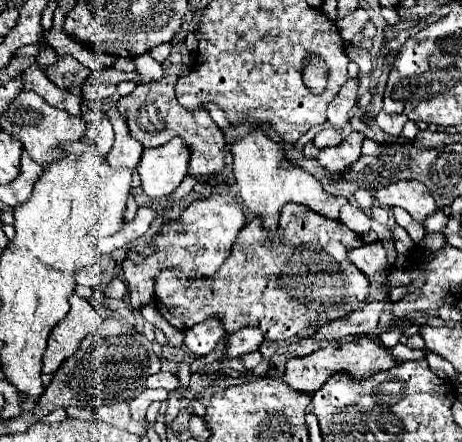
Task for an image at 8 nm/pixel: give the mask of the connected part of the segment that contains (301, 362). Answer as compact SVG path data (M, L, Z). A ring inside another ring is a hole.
M362 335L362 337L358 337L354 341L346 341L346 343L344 341L330 343L328 347L322 347L322 349L306 355L306 357L290 357L288 363L286 363L286 371L284 371L282 379L288 383L288 387L292 387L296 391L314 393L336 371L344 371L344 373L350 373L356 379L364 379L364 377L368 377L376 371L386 371L394 365L396 365L396 361L386 353L384 347L376 345L370 337Z

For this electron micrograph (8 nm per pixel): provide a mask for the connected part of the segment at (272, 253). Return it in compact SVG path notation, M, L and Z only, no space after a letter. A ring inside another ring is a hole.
M288 203L280 211L282 235L266 239L262 223L252 219L238 235L234 249L226 263L208 279L186 279L172 271L162 271L156 277L156 305L160 303L162 317L176 329L188 329L198 321L204 321L210 315L220 315L226 333L234 333L244 327L258 327L264 333L266 341L288 341L298 333L314 331L328 325L330 321L342 319L352 311L364 305L364 299L370 293L370 283L362 271L358 271L348 261L348 251L364 245L362 237L350 231L340 221L330 221L304 205ZM290 265L304 265L304 271L292 273Z

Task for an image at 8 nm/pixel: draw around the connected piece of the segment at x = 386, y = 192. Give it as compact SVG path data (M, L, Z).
M398 181L394 185L382 187L380 191L376 191L376 199L386 207L396 205L406 209L418 223L424 223L428 215L438 211L438 205L428 187L418 181Z

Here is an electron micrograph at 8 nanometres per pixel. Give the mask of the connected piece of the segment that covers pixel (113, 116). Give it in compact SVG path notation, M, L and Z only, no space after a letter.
M110 105L110 109L106 111L106 117L110 119L114 133L116 133L114 145L108 155L108 163L112 167L136 169L144 147L130 135L130 129L126 127L126 119L122 119L122 113L118 111L118 105Z

